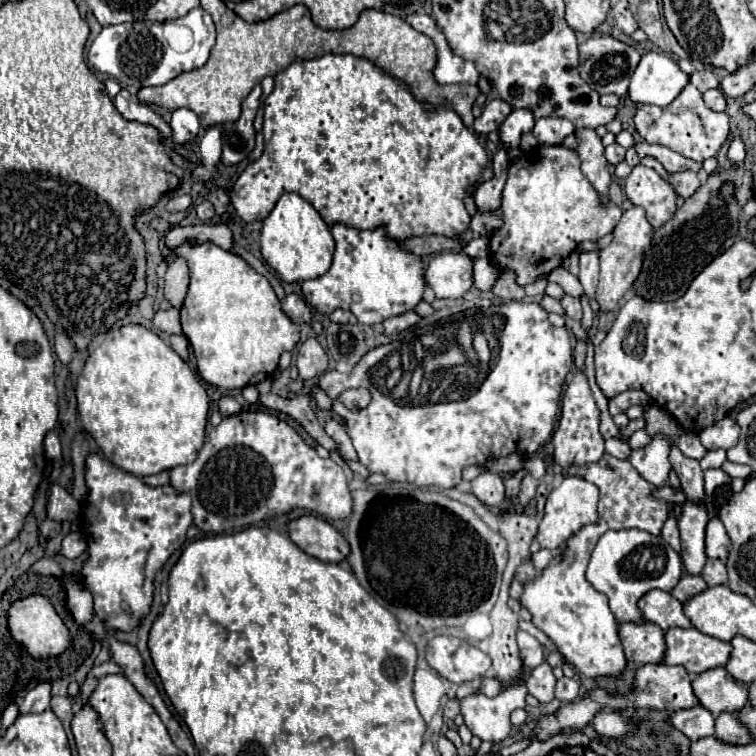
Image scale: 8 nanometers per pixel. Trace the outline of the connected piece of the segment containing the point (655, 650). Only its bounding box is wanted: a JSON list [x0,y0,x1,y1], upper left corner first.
[619,622,665,664]

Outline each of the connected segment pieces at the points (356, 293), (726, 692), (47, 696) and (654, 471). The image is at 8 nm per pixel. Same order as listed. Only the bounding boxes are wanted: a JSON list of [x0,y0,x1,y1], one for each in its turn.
[[301,224,427,324],[691,668,747,716],[19,684,51,714],[629,432,671,486]]

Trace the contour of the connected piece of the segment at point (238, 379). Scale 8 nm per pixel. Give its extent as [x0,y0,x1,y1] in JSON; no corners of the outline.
[177,244,299,388]

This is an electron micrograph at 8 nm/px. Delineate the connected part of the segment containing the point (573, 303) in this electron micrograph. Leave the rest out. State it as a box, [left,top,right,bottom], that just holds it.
[561,296,581,320]

